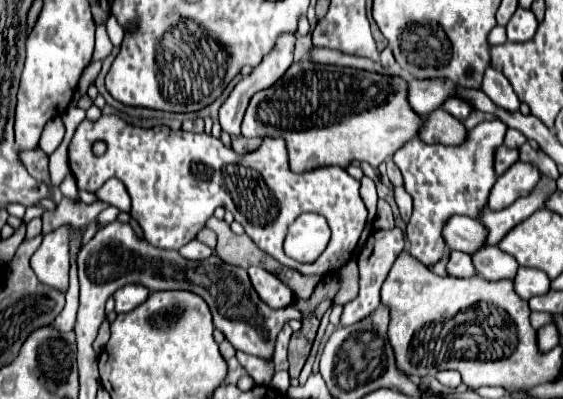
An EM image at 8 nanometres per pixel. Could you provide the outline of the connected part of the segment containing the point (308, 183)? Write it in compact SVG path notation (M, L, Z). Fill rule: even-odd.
M103 115L97 121L81 121L73 141L69 145L69 165L77 179L77 187L83 191L97 191L107 179L117 177L125 183L129 195L131 195L131 217L139 223L143 229L145 239L161 249L181 249L189 241L197 237L197 233L205 227L207 219L213 215L217 207L223 207L225 211L231 211L237 223L243 225L245 233L271 257L275 257L281 265L287 265L291 269L297 269L301 273L331 273L337 271L343 263L349 261L351 253L357 247L357 241L361 237L361 231L367 221L367 207L359 197L359 181L353 179L343 167L321 167L315 171L307 171L301 175L291 173L287 167L287 149L283 145L283 139L263 139L261 147L251 153L235 153L233 149L225 147L219 139L213 135L197 135L197 133L185 133L185 131L171 131L167 127L161 129L139 129L131 127L125 121L121 121L117 115ZM93 141L105 141L107 151L101 157L95 157L91 153ZM301 213L319 213L327 219L331 227L331 243L329 247L313 261L313 263L299 263L285 255L283 251L283 239L289 229L289 225L299 217Z

